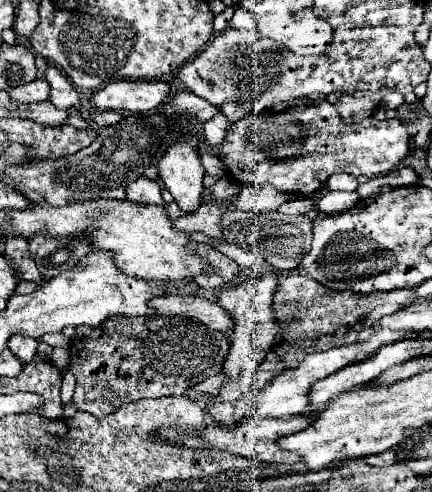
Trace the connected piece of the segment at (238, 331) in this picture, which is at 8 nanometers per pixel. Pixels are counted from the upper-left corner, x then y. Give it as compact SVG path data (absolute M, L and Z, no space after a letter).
M264 273L260 275L254 283L242 283L238 285L236 289L228 289L224 293L220 293L218 297L218 305L222 309L226 309L232 319L234 319L234 329L228 337L230 341L230 353L226 355L226 361L222 365L222 375L226 377L224 379L224 385L220 387L220 393L218 393L218 405L214 405L214 409L210 409L210 421L214 423L224 423L224 425L238 425L238 421L242 421L242 417L250 417L254 415L254 393L252 389L252 383L254 383L254 377L256 376L256 367L258 363L262 363L262 359L266 357L266 353L272 349L272 345L275 343L276 335L278 334L278 325L274 323L272 319L272 297L276 293L276 287L278 287L278 275L274 273Z

